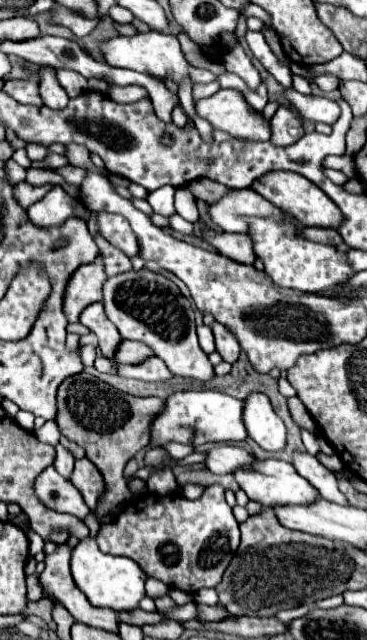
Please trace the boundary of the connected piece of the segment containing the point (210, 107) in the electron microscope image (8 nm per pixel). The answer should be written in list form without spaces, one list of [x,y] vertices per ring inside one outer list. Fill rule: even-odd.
[[[219,90],[211,98],[195,102],[195,108],[213,128],[229,132],[231,136],[243,140],[271,138],[269,120],[261,112],[251,110],[239,90]]]

